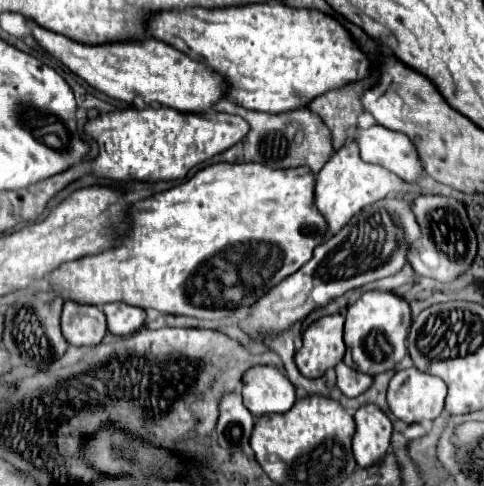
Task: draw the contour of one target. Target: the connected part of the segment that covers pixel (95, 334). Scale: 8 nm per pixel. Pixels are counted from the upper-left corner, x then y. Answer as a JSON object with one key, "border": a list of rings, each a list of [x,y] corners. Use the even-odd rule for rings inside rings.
{"border":[[[64,302],[62,334],[72,346],[96,346],[106,334],[106,316],[98,306]]]}

